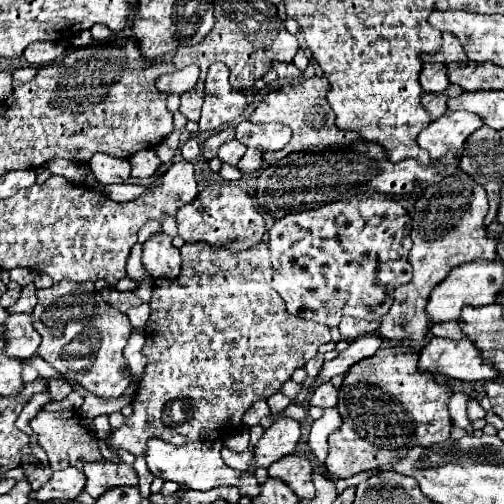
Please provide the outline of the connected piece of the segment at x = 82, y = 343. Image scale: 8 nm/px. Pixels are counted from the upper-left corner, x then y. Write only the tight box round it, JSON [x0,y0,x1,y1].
[33,290,133,398]

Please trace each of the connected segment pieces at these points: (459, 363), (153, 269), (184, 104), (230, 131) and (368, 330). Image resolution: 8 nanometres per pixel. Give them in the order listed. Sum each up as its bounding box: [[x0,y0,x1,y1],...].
[[419,338,499,382],[143,232,181,280],[179,80,205,122],[203,126,235,160],[339,318,379,340]]

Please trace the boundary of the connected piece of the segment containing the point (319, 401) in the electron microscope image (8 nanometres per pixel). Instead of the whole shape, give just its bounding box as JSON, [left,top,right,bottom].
[311,382,339,408]

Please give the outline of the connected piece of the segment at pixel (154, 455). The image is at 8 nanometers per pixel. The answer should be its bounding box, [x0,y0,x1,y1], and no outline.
[145,440,261,498]

